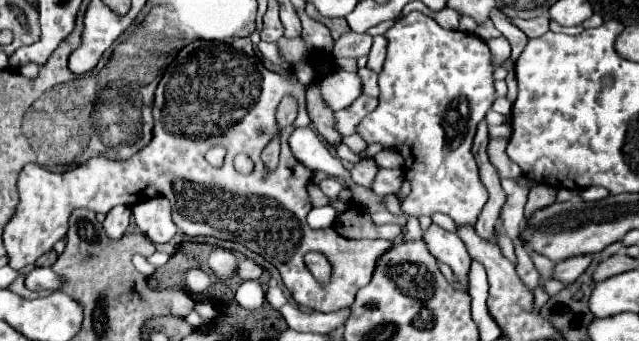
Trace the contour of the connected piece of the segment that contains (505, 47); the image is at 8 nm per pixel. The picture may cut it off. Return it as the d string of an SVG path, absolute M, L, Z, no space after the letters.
M505 37L489 39L487 45L489 45L489 49L493 49L493 55L495 55L497 59L501 59L501 57L509 57L509 43L507 43Z

